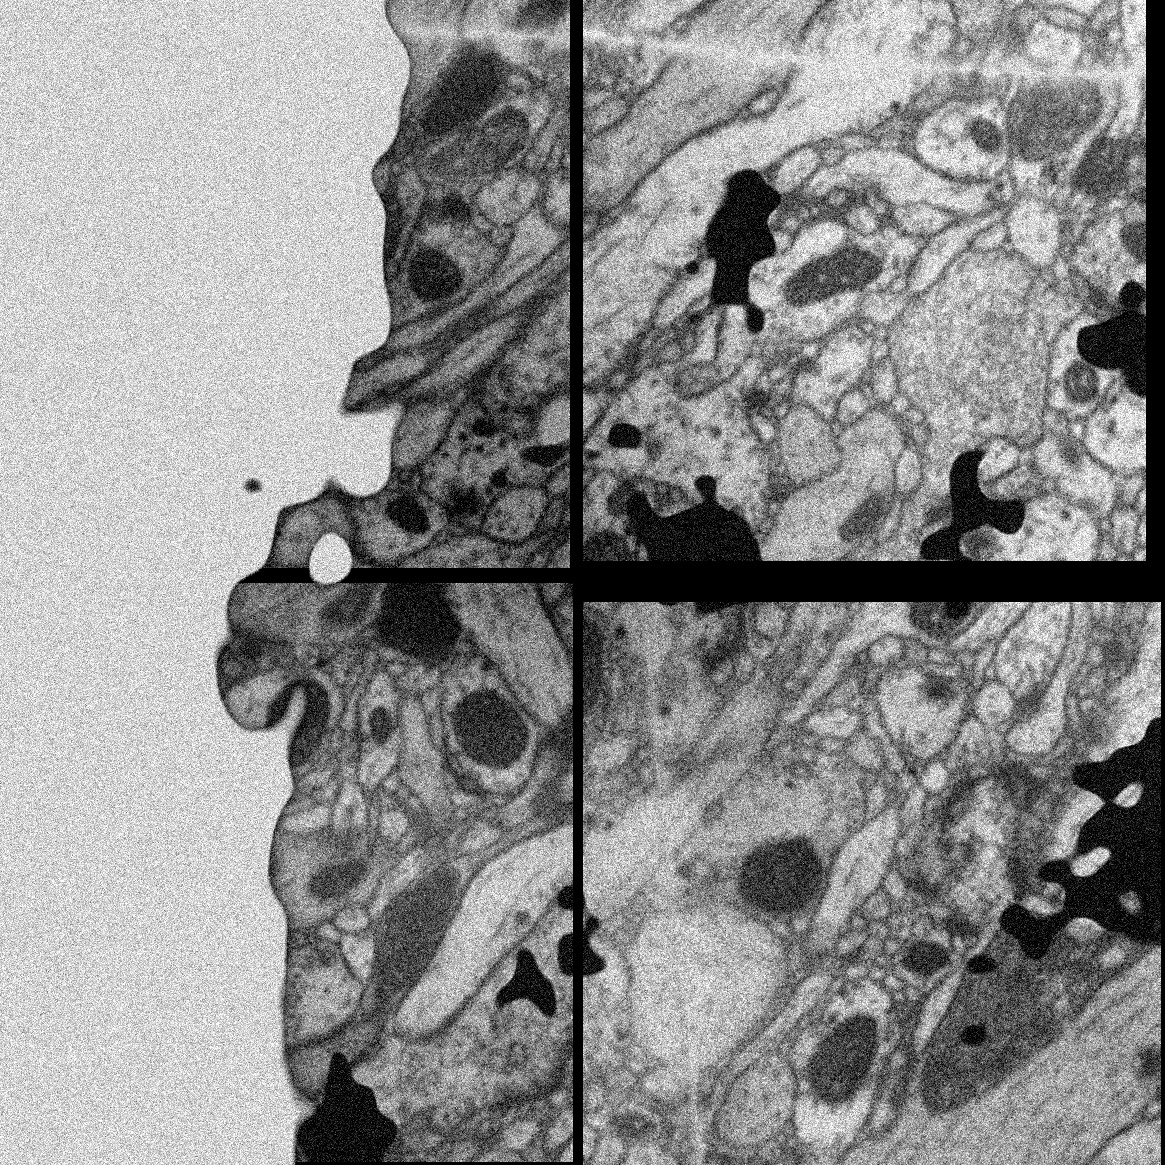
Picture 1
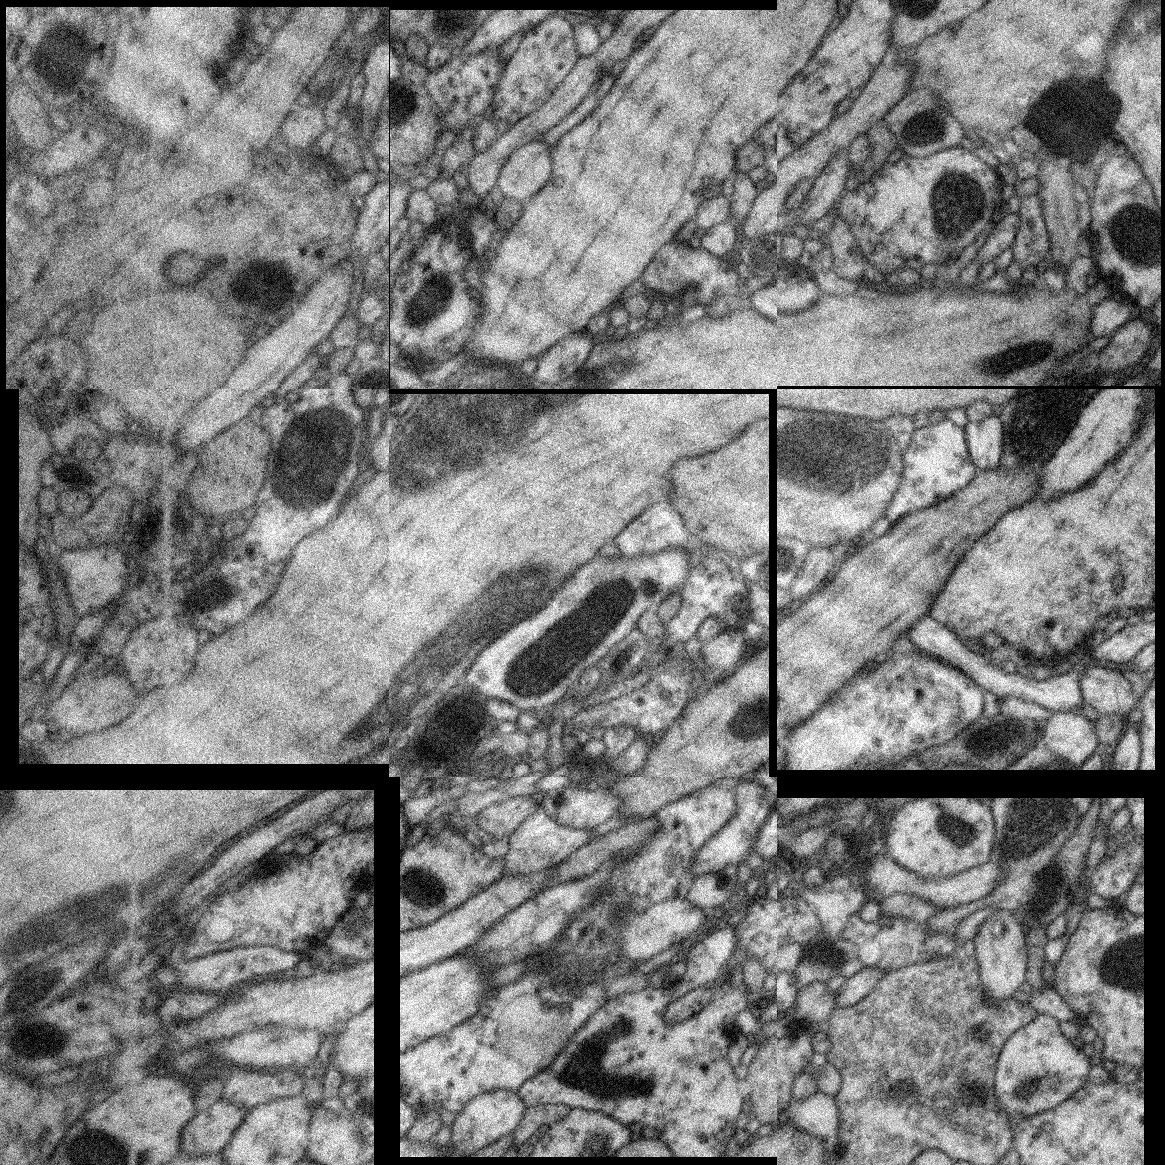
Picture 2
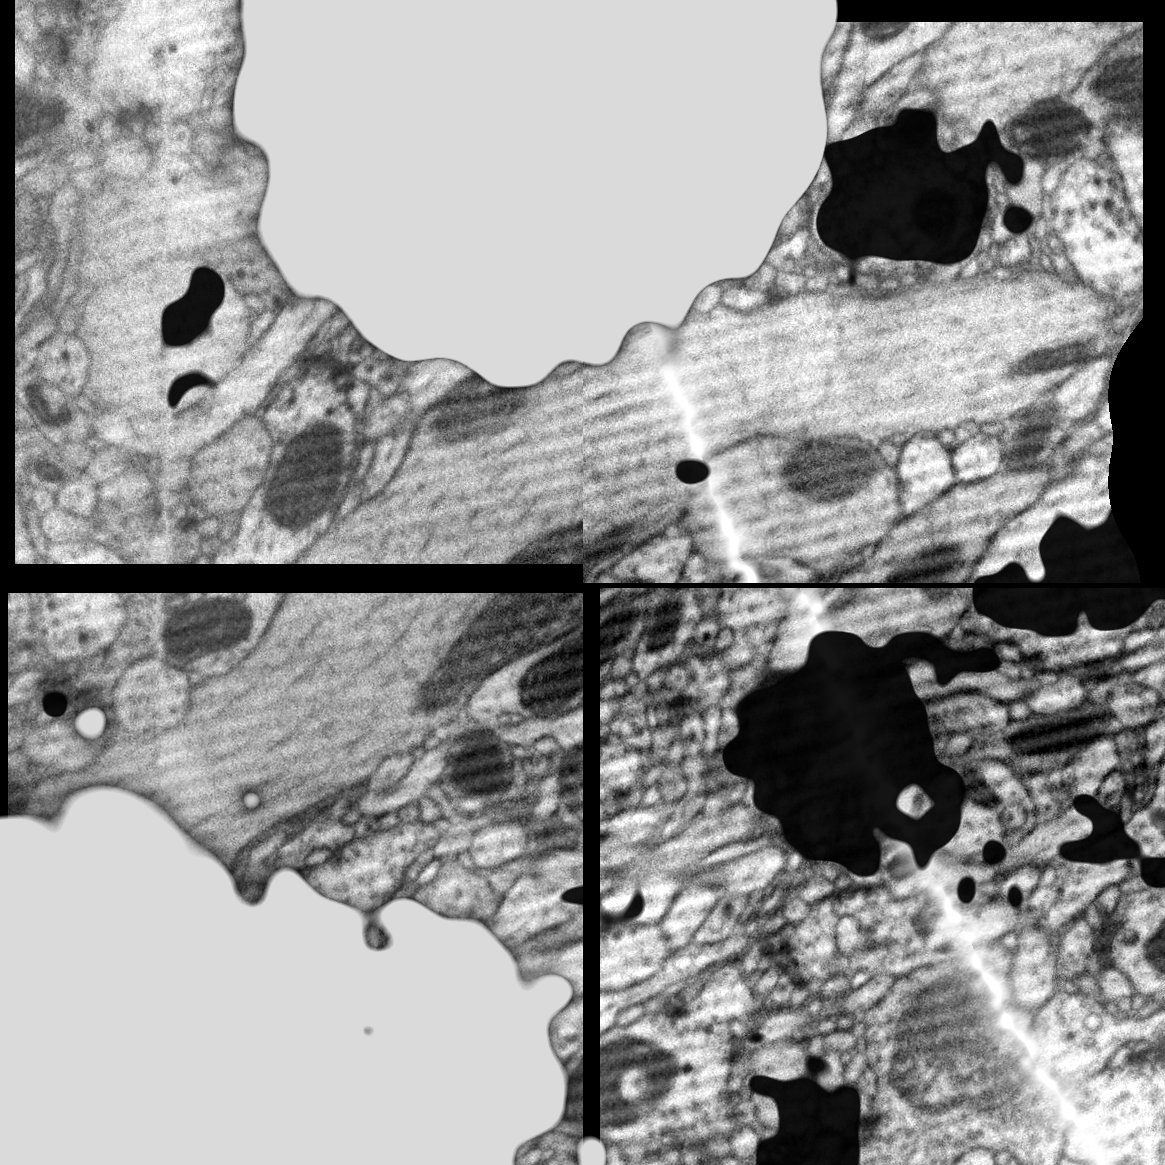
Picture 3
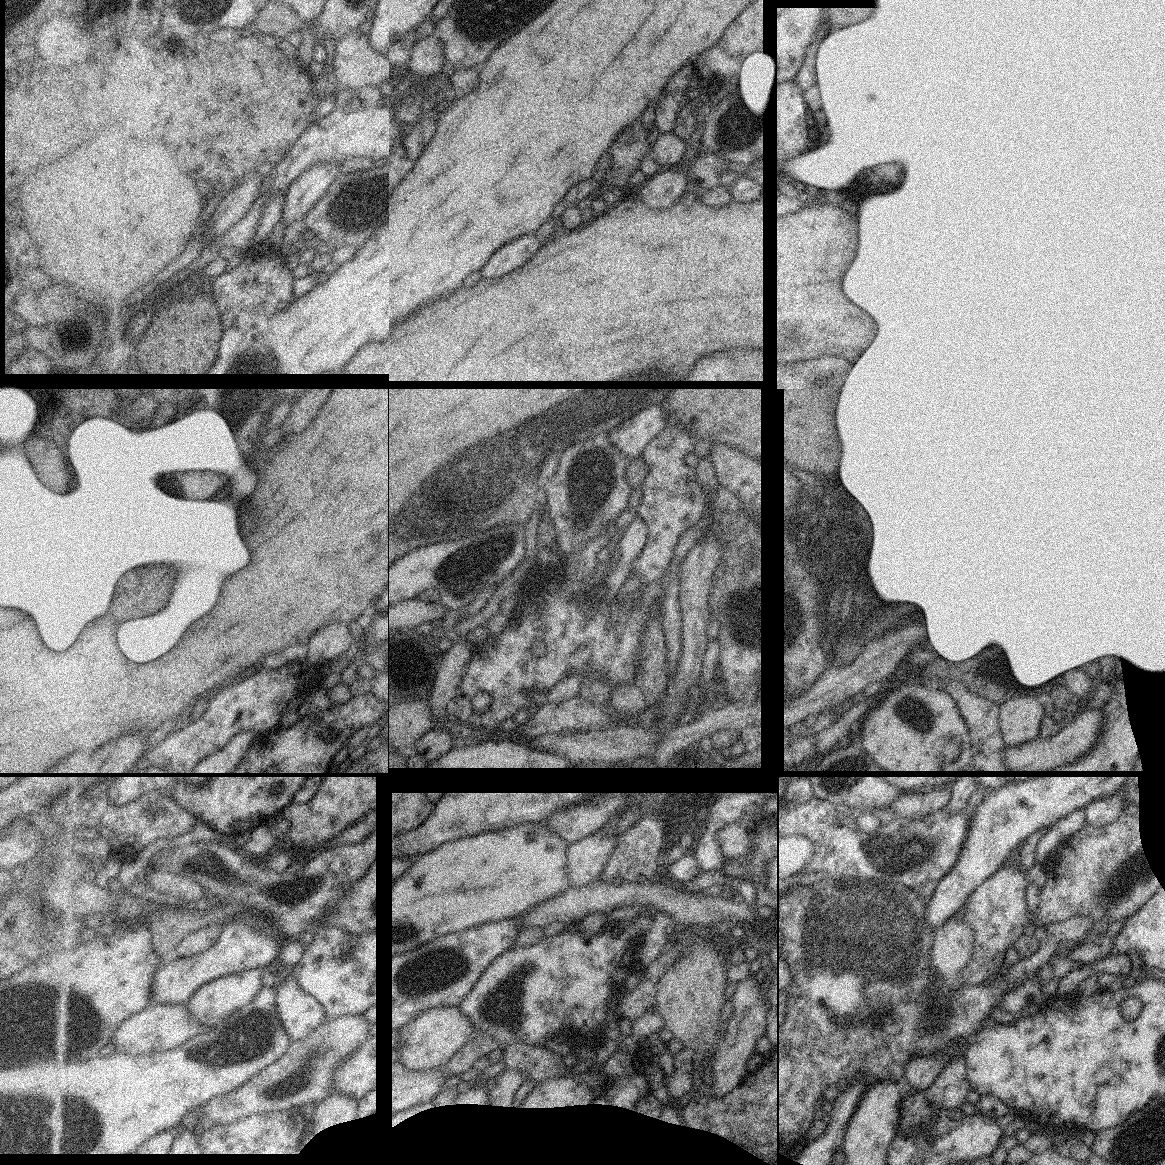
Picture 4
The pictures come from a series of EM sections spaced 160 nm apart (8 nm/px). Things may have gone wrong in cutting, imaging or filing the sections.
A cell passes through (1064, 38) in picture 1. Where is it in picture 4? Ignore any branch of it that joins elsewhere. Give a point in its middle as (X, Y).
(1020, 719)

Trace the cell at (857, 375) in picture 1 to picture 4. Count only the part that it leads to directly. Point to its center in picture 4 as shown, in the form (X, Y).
(750, 1023)

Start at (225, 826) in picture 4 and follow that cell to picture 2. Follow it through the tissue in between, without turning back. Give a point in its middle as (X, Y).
(292, 902)

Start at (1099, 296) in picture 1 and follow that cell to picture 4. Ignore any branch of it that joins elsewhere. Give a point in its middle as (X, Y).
(1105, 872)

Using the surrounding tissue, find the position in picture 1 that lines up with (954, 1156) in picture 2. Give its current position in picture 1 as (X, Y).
(1011, 454)

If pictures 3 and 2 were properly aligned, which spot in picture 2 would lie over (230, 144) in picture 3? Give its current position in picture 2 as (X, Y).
(217, 162)

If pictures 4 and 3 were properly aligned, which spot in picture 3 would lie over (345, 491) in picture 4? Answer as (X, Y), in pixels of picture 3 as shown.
(401, 611)

